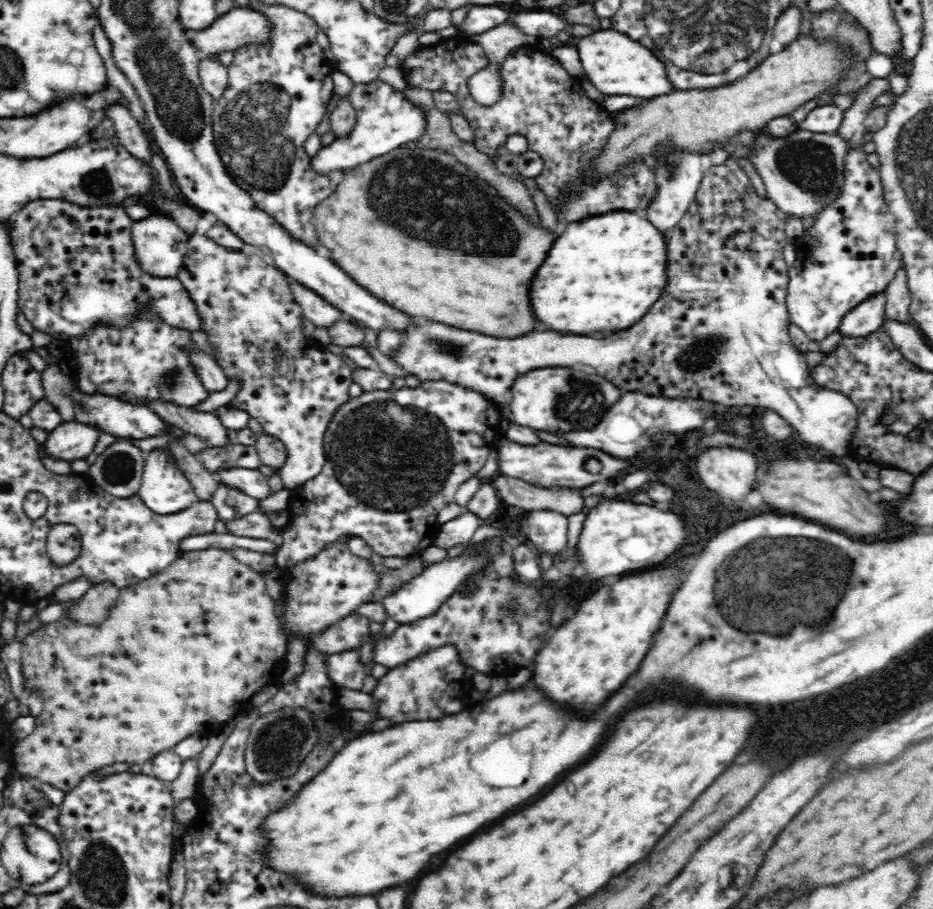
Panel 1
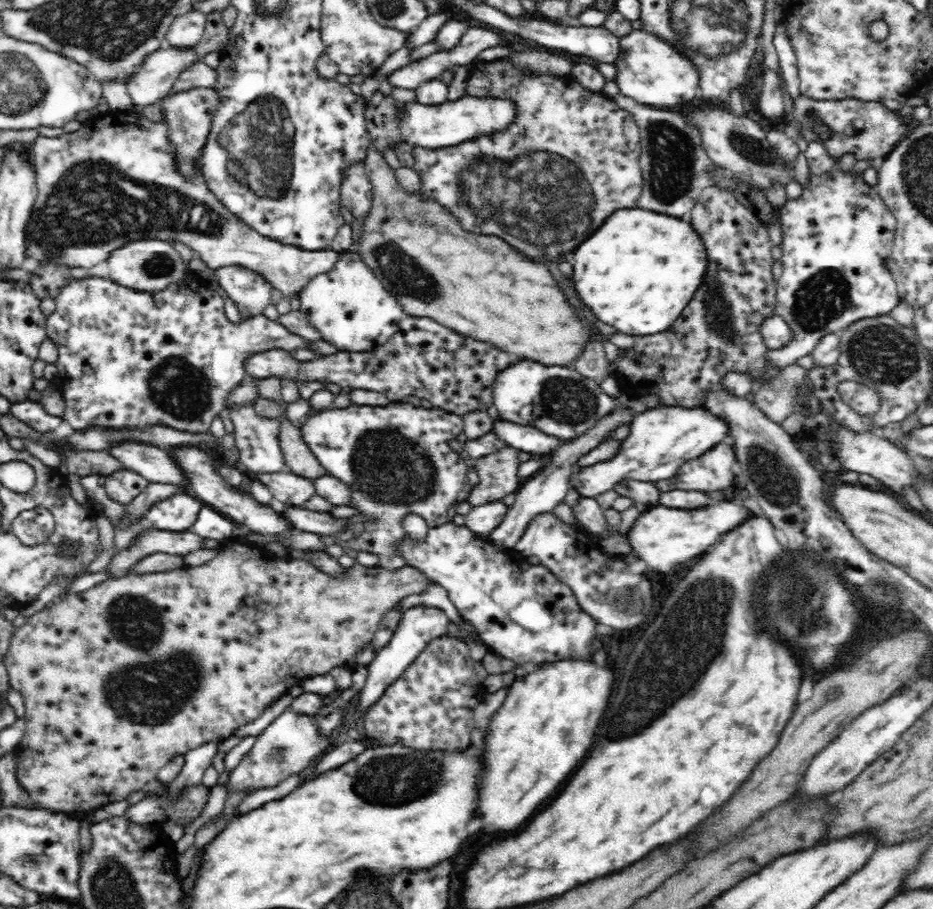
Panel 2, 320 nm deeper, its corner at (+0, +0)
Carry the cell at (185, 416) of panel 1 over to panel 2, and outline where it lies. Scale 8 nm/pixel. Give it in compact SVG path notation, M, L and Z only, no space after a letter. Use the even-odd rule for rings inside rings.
M292 472L251 474L250 478L264 483L272 493L272 498L288 507L304 508L312 496L318 495L312 479Z

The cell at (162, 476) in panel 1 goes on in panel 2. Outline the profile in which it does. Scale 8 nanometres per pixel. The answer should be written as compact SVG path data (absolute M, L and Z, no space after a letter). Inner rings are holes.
M182 491L178 495L154 503L147 512L146 520L152 529L188 532L203 505L198 498Z

